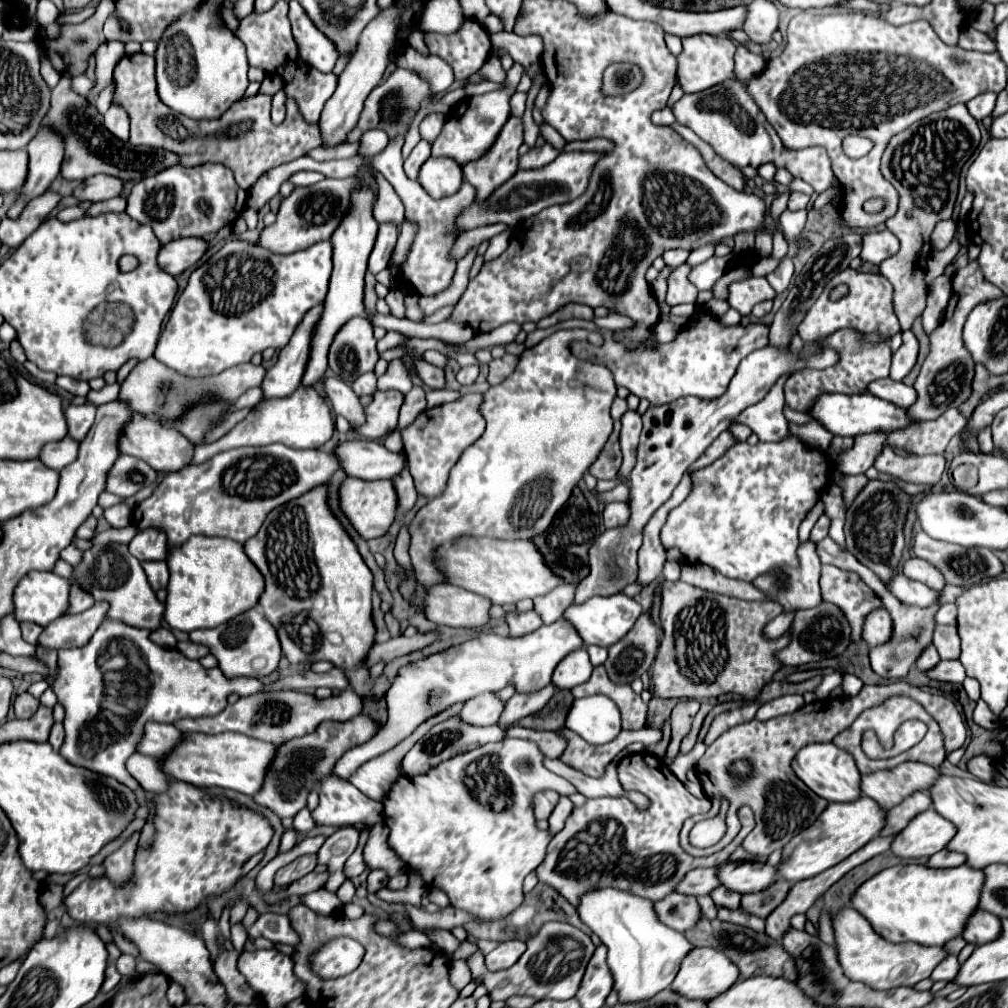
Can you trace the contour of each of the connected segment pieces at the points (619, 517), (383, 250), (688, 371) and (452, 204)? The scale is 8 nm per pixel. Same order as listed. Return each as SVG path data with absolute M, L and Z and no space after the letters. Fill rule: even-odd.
M607 503L603 509L603 525L617 527L627 521L627 503Z
M381 223L379 225L377 241L375 241L375 247L373 247L371 257L369 257L369 271L373 275L387 269L387 263L393 255L393 249L395 249L397 235L399 235L399 229L397 229L395 223Z
M701 313L697 315L697 319L691 319L689 327L687 325L683 327L683 331L673 343L661 343L661 345L643 343L643 347L637 347L635 351L627 351L621 343L613 339L613 331L597 329L591 321L571 319L571 321L557 323L557 327L559 329L581 327L581 329L599 331L605 337L603 347L595 347L585 341L573 341L571 351L579 359L607 365L615 375L615 383L621 387L627 387L639 399L647 399L649 407L665 405L687 395L701 397L701 399L721 397L727 391L727 385L735 375L735 369L741 363L741 359L745 359L751 351L763 347L769 335L769 327L763 323L751 323L747 327L743 325L723 327L715 315Z
M397 135L389 141L389 145L375 157L371 157L371 165L381 171L385 175L385 179L393 185L393 189L397 191L397 195L401 197L403 205L405 205L405 217L413 223L419 225L419 233L411 245L411 253L403 265L403 279L419 293L419 295L437 295L441 291L445 291L451 285L451 279L455 275L455 261L449 259L449 249L455 243L455 237L449 235L449 231L455 229L455 217L467 207L471 205L471 201L475 199L475 187L465 181L463 187L459 189L459 193L447 197L447 199L433 199L419 181L411 181L407 179L405 171L403 171L403 157L401 157L401 147L405 143L405 135Z

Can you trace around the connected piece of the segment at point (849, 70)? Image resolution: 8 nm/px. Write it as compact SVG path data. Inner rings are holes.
M805 11L805 13L801 13L801 15L797 15L797 17L793 17L793 19L789 21L787 31L791 31L791 39L787 41L787 47L783 49L783 53L781 53L779 57L771 59L769 65L767 65L767 69L747 83L747 89L749 89L751 97L755 99L757 107L763 111L763 115L767 117L767 121L769 121L769 123L773 125L773 129L777 131L777 135L781 137L781 141L783 141L783 145L785 145L787 149L805 149L805 147L813 147L813 145L821 145L821 147L827 149L827 153L829 153L829 157L831 157L831 161L833 161L835 177L841 181L843 191L845 191L845 193L843 193L843 213L841 213L841 217L839 217L839 223L841 223L841 225L847 225L847 227L875 229L877 225L885 223L891 215L895 215L895 211L897 211L897 201L899 201L899 199L897 199L897 191L895 191L895 187L893 187L893 185L881 175L881 171L879 171L881 155L883 155L883 151L885 151L885 147L887 147L887 143L891 141L893 135L901 133L903 129L907 129L907 127L913 125L915 121L921 121L921 119L925 119L927 115L931 115L931 113L935 113L935 111L947 109L947 107L951 107L951 105L955 105L955 103L967 103L967 101L971 101L971 99L973 99L975 95L979 95L979 93L987 93L987 91L999 93L999 91L1005 89L1005 83L1007 83L1007 67L1005 67L1005 63L1001 61L1001 57L999 57L997 51L993 51L993 53L979 53L979 51L963 51L961 47L947 47L947 45L941 43L941 39L935 35L933 27L931 27L927 21L915 21L915 23L909 23L909 25L891 27L889 23L883 23L883 17L881 17L881 15L875 17L873 13L863 13L863 11L861 11L861 13L807 13L807 11ZM847 133L855 133L855 135L861 135L861 137L869 137L869 139L873 141L873 149L871 149L869 155L863 157L861 161L853 161L853 159L849 159L849 157L843 153L841 141L847 137ZM877 197L885 199L885 207L883 207L879 213L875 213L875 215L869 215L867 211L863 211L863 203L869 201L869 199L877 199Z

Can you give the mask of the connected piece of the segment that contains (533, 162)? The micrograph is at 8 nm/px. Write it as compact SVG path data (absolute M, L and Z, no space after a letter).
M545 143L543 147L533 147L529 153L525 153L519 159L519 167L521 169L539 169L539 167L545 167L547 163L551 163L557 155L559 155L559 151L555 147L551 147L549 143Z

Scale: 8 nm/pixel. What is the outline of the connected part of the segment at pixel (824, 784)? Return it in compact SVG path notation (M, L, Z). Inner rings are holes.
M809 743L801 747L791 761L791 769L813 793L827 799L829 803L847 803L861 797L859 769L853 757L847 751L839 749L835 743Z

